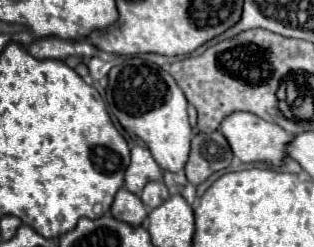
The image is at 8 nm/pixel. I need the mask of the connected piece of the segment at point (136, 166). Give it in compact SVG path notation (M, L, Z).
M134 146L130 166L126 168L126 174L124 174L124 186L130 192L140 194L146 182L150 180L162 180L162 170L156 164L156 160L152 160L152 154L148 152L148 148Z

